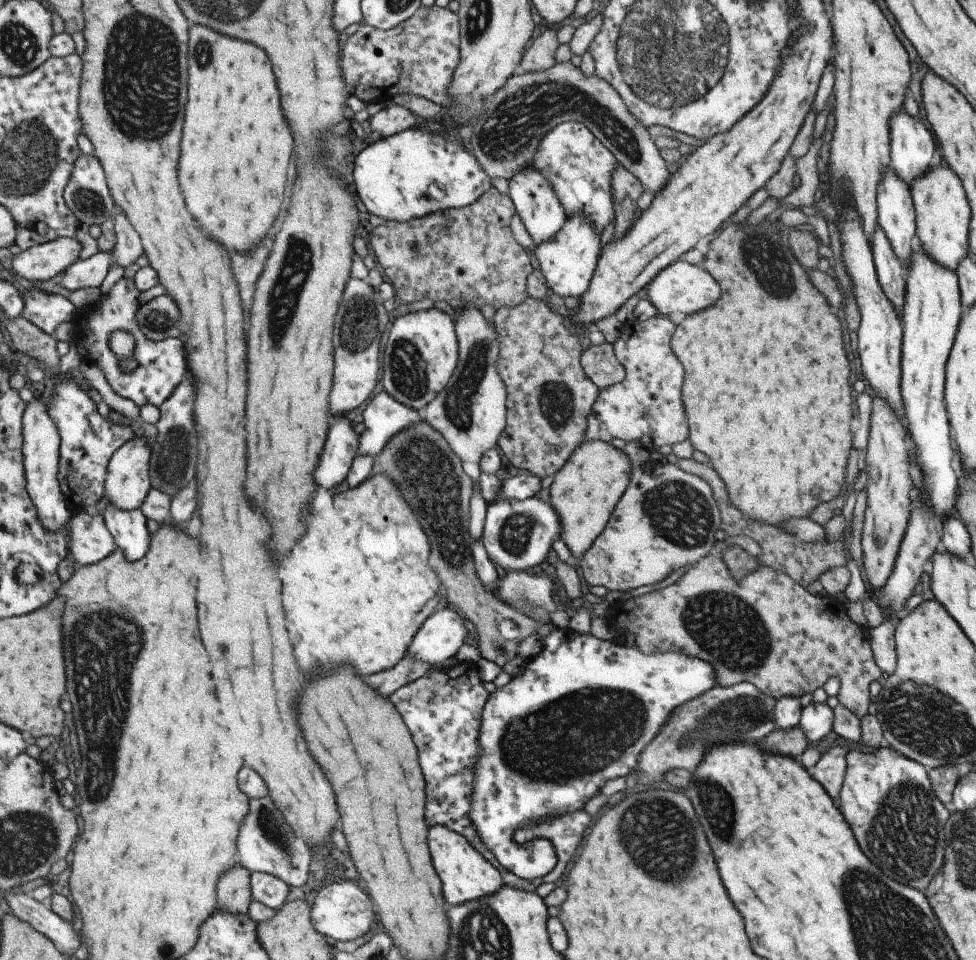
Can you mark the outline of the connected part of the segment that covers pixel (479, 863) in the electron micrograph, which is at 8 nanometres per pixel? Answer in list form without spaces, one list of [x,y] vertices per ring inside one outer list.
[[[447,825],[431,826],[429,830],[431,830],[429,840],[431,840],[434,867],[442,878],[444,895],[447,896],[447,902],[451,906],[456,907],[500,891],[505,882],[499,869],[495,868],[495,865],[491,864],[491,861],[488,861],[464,834]]]

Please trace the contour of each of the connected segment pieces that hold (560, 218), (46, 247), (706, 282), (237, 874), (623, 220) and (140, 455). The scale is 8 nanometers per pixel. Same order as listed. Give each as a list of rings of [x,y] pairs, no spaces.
[[[530,165],[511,177],[509,195],[516,206],[518,216],[525,224],[529,236],[533,238],[535,246],[539,246],[549,237],[555,236],[555,231],[561,228],[566,216],[555,194],[552,182],[540,170],[534,169]]]
[[[59,237],[37,248],[22,250],[13,258],[11,270],[31,282],[53,281],[80,259],[81,250],[83,246],[76,237]]]
[[[679,259],[659,271],[646,284],[643,291],[642,297],[655,307],[657,314],[664,317],[675,314],[675,312],[693,314],[697,310],[704,309],[705,306],[711,306],[720,294],[718,284],[706,270]]]
[[[240,862],[226,870],[218,882],[219,909],[227,909],[236,915],[250,912],[253,901],[252,872]]]
[[[615,163],[612,175],[610,176],[610,192],[613,193],[614,211],[614,232],[612,239],[618,239],[629,226],[632,225],[631,218],[633,218],[633,211],[637,208],[637,198],[645,191],[641,182],[633,176],[622,164]]]
[[[139,432],[138,437],[126,442],[114,454],[107,473],[108,502],[123,510],[141,509],[153,487],[151,476],[153,444],[150,445],[142,436],[143,434]]]

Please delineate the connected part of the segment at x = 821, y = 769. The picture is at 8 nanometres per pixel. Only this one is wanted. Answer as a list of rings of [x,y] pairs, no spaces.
[[[841,744],[830,746],[819,757],[819,760],[809,768],[810,775],[831,798],[838,796],[841,789],[847,751],[849,750],[841,746]]]

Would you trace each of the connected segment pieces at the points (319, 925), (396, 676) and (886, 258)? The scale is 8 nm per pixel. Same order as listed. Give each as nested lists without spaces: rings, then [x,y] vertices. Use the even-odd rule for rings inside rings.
[[[359,878],[357,881],[356,880],[350,880],[350,879],[345,879],[340,882],[332,882],[331,884],[328,884],[326,887],[323,887],[319,890],[319,892],[316,895],[316,900],[314,904],[312,905],[312,917],[314,918],[314,925],[315,928],[320,932],[323,933],[329,940],[332,942],[337,941],[337,940],[357,940],[359,936],[365,936],[367,932],[371,932],[371,928],[376,928],[377,926],[377,912],[374,906],[374,900],[372,899],[372,896],[368,892],[368,888],[362,888],[361,884],[359,883]]]
[[[409,651],[397,666],[373,674],[369,678],[369,684],[389,698],[402,686],[423,678],[432,670],[432,666],[433,664],[418,659]]]
[[[876,224],[870,240],[874,269],[881,290],[894,304],[894,309],[900,316],[905,298],[905,268],[902,267],[900,260],[895,257],[896,254],[885,238],[885,233],[881,230],[882,228]]]

